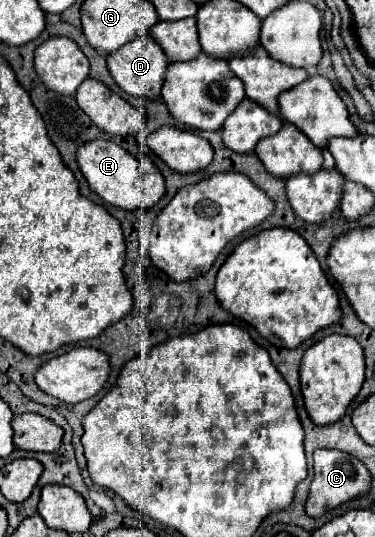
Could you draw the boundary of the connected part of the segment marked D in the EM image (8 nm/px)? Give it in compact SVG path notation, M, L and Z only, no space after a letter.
M150 34L138 36L138 40L130 40L130 44L124 44L122 48L118 48L118 52L112 52L110 56L106 56L106 62L112 78L124 92L130 92L134 96L144 96L150 100L160 96L164 72L168 68L168 58L162 52L162 48L152 40Z

